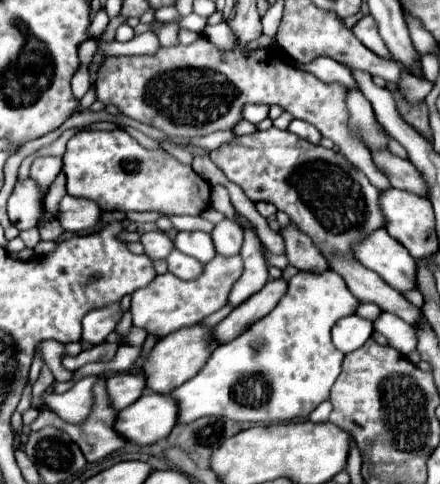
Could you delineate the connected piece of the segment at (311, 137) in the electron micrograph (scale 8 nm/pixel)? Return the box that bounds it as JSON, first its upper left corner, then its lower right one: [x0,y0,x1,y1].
[289,120,321,144]

